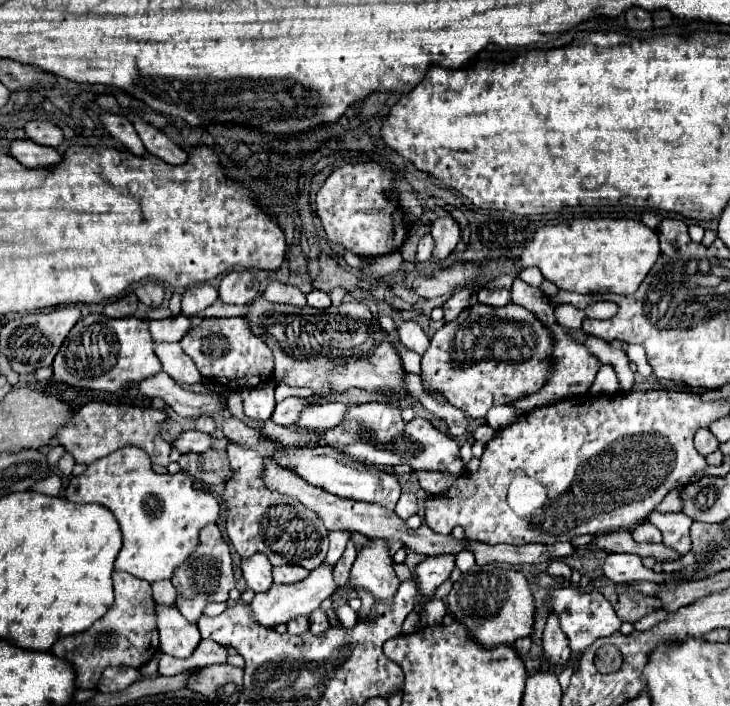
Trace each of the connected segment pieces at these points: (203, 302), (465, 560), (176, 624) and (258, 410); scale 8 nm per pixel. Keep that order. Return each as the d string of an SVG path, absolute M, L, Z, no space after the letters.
M212 285L188 287L182 293L182 313L186 317L196 317L204 309L208 309L216 299L218 299L218 291Z
M462 551L462 553L456 555L456 567L458 567L460 571L472 569L472 565L474 565L474 555L472 555L470 551Z
M156 605L156 613L162 653L168 653L178 659L188 659L200 643L198 627L188 623L176 607Z
M268 381L268 383L260 383L260 387L240 389L246 417L260 419L260 421L270 419L270 415L274 411L274 405L276 405L276 401L274 401L274 387L276 387L276 383Z

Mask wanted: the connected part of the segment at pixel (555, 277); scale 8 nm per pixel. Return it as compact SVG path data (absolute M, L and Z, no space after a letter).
M624 218L574 219L540 227L522 253L524 267L538 267L558 289L570 293L635 293L660 255L656 231Z

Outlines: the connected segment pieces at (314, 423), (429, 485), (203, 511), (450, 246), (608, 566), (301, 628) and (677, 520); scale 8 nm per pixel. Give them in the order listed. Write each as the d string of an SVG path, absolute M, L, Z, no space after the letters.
M308 403L302 409L302 413L300 413L298 421L296 421L296 427L306 429L306 431L330 429L336 423L340 423L344 411L346 411L346 405L344 403L324 403L324 405Z
M418 473L418 477L420 477L420 485L430 495L440 495L440 493L448 491L460 475L454 475L454 473L428 473L428 475L422 475L422 473Z
M122 447L122 449L114 451L112 455L88 465L88 469L82 475L70 477L70 483L66 487L64 497L72 503L100 503L114 513L114 517L120 523L122 537L124 537L124 545L116 557L114 569L126 571L126 573L130 573L138 579L144 579L148 583L172 579L174 571L180 565L188 563L188 559L198 549L200 531L208 523L218 523L218 517L222 513L220 501L208 491L194 489L190 475L184 475L184 471L180 471L176 475L154 473L150 467L150 457L140 447Z
M452 217L436 219L436 221L432 223L432 237L434 237L434 241L436 241L434 257L436 257L436 259L448 257L448 255L454 251L454 247L458 245L458 235L460 235L458 223L456 223Z
M610 553L604 561L604 575L614 583L629 583L634 581L654 581L664 583L669 574L662 572L660 575L652 569L644 567L642 558L634 554L618 555Z
M308 617L292 619L292 623L286 623L286 627L288 627L290 635L302 635L302 633L306 633L310 629L310 621L308 621Z
M654 511L648 519L652 525L656 525L664 535L664 545L685 555L691 550L691 539L688 535L692 519L684 513L660 513Z

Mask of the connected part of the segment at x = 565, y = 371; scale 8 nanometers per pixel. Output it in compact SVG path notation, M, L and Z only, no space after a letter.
M554 323L550 327L552 331L552 337L554 337L554 363L556 363L556 371L552 375L552 379L540 389L540 393L536 395L526 395L524 399L518 399L514 403L514 407L520 407L522 411L532 411L536 407L544 407L548 403L558 403L558 401L564 401L568 397L576 397L576 395L584 395L588 391L588 387L592 385L598 369L600 369L600 361L588 353L586 347L582 347L580 343L572 341L566 337L566 333L562 331L562 327L558 323Z

